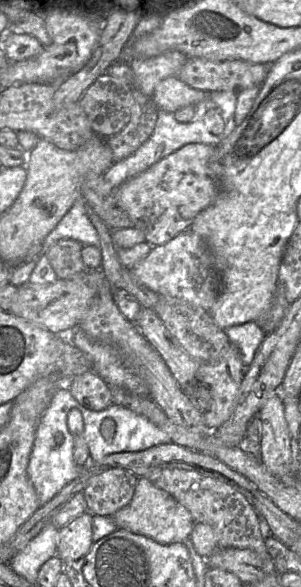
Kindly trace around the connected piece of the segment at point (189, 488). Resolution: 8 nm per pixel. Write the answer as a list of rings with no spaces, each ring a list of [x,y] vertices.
[[[178,468],[155,471],[147,479],[181,503],[190,512],[194,524],[204,523],[209,525],[214,531],[217,549],[250,550],[259,554],[264,561],[272,560],[260,532],[260,517],[257,511],[252,503],[233,487],[199,472]]]

